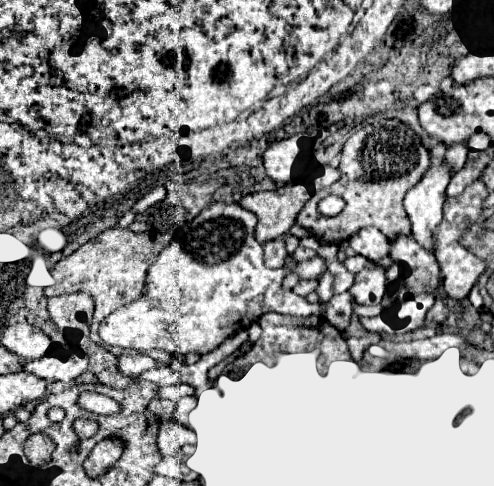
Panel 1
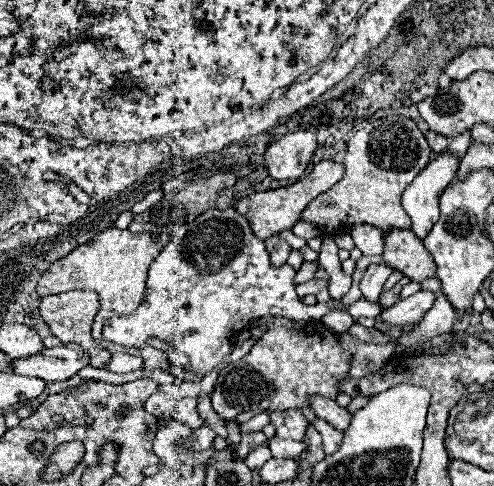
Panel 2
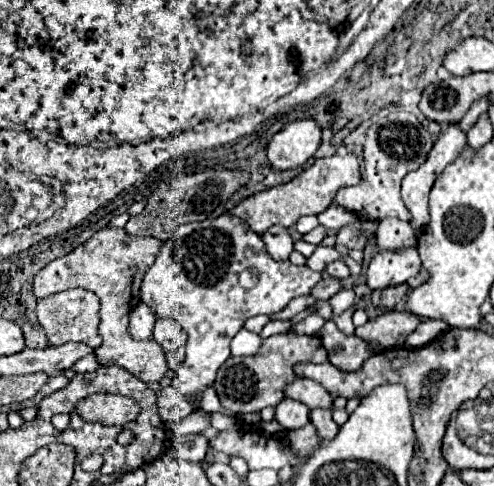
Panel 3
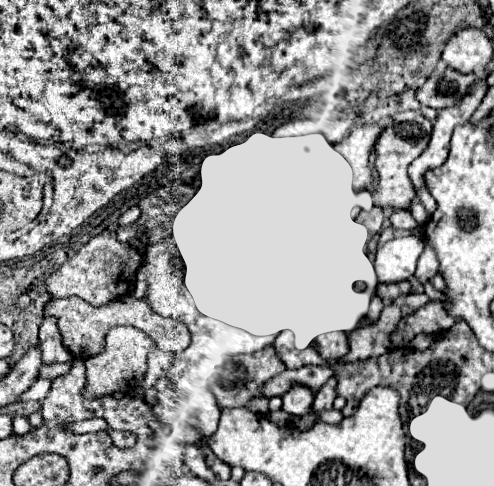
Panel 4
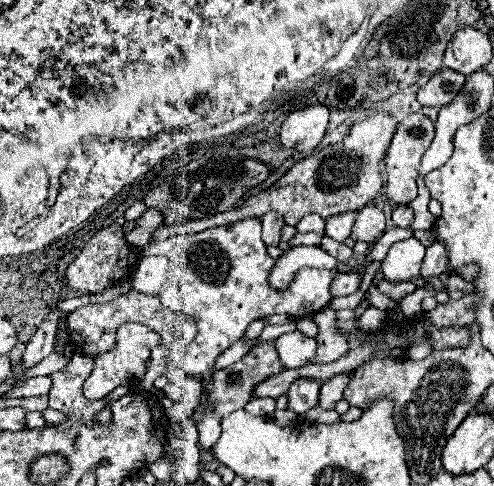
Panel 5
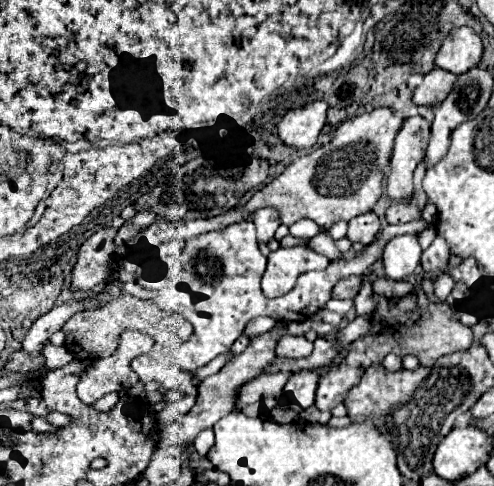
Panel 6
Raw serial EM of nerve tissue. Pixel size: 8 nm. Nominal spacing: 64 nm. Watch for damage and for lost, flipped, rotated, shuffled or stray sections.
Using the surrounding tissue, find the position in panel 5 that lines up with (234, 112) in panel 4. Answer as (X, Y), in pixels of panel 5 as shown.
(241, 106)

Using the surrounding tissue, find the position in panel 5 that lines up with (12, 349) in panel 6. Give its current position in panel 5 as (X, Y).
(17, 347)

